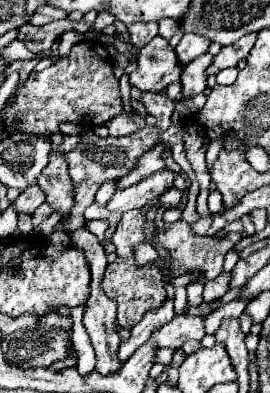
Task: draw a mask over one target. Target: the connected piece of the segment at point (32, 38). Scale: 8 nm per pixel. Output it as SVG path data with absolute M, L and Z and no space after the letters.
M69 19L53 21L53 23L47 23L47 25L41 25L41 27L33 27L33 25L27 23L27 25L21 25L17 29L17 39L23 41L29 51L39 53L39 51L51 49L55 37L59 37L61 33L65 33L69 29L75 29L79 33L87 33L87 31L91 31L91 25L87 25L85 21L71 23Z

